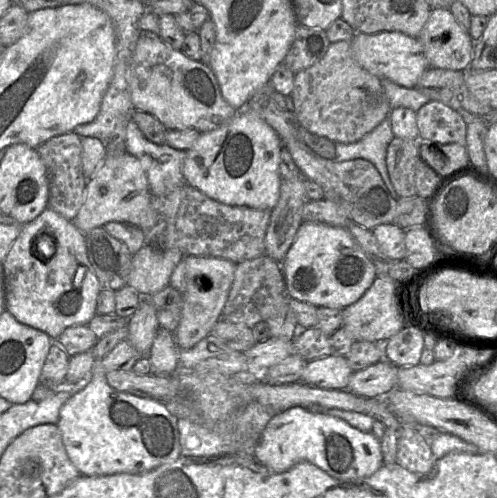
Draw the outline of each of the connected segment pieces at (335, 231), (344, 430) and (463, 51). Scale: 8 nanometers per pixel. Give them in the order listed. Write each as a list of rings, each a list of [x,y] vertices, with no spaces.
[[[303,221],[282,262],[287,295],[316,307],[345,308],[357,301],[377,276],[372,262],[346,227]]]
[[[292,407],[276,414],[265,426],[253,458],[276,473],[301,461],[308,461],[339,480],[354,480],[372,475],[383,465],[380,440],[333,416]]]
[[[432,9],[417,38],[430,68],[456,71],[470,68],[474,41],[448,9]]]

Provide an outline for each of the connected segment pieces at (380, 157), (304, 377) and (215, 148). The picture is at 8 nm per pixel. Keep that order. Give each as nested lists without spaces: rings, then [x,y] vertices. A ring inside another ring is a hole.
[[[388,116],[361,139],[352,143],[335,143],[334,161],[363,158],[379,171],[390,193],[395,193],[386,168],[386,150],[394,138]]]
[[[326,356],[309,361],[298,382],[324,389],[347,389],[353,371],[345,356]]]
[[[246,107],[222,126],[201,133],[193,146],[186,150],[183,175],[187,184],[197,188],[208,197],[231,206],[245,206],[271,210],[280,195],[280,152],[283,142],[277,132],[256,112]]]

